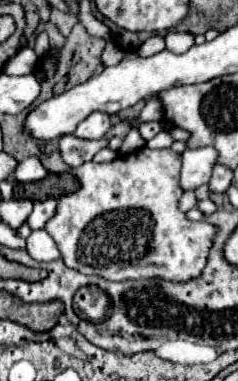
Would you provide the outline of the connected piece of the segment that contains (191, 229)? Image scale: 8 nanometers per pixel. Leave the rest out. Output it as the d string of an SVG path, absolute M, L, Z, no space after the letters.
M142 147L128 155L120 155L110 163L88 161L80 165L76 169L76 177L82 187L72 195L60 197L56 215L46 223L46 231L56 241L64 263L84 275L100 275L108 281L164 279L184 283L200 277L204 263L208 263L208 251L212 249L212 239L216 237L216 225L208 221L190 221L178 209L178 199L182 195L178 175L180 155L170 149L154 151Z

